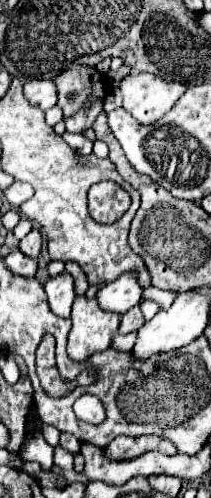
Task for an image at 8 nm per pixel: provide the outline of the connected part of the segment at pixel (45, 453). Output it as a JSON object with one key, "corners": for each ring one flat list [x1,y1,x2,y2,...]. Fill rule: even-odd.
{"corners":[[30,428,30,432,34,432,34,434,26,438,26,442,24,442,22,450,20,450,20,458,22,460,34,460,34,462,38,462,40,468,42,468,42,472,52,472,52,466,54,466,54,448,44,442,40,428]]}

